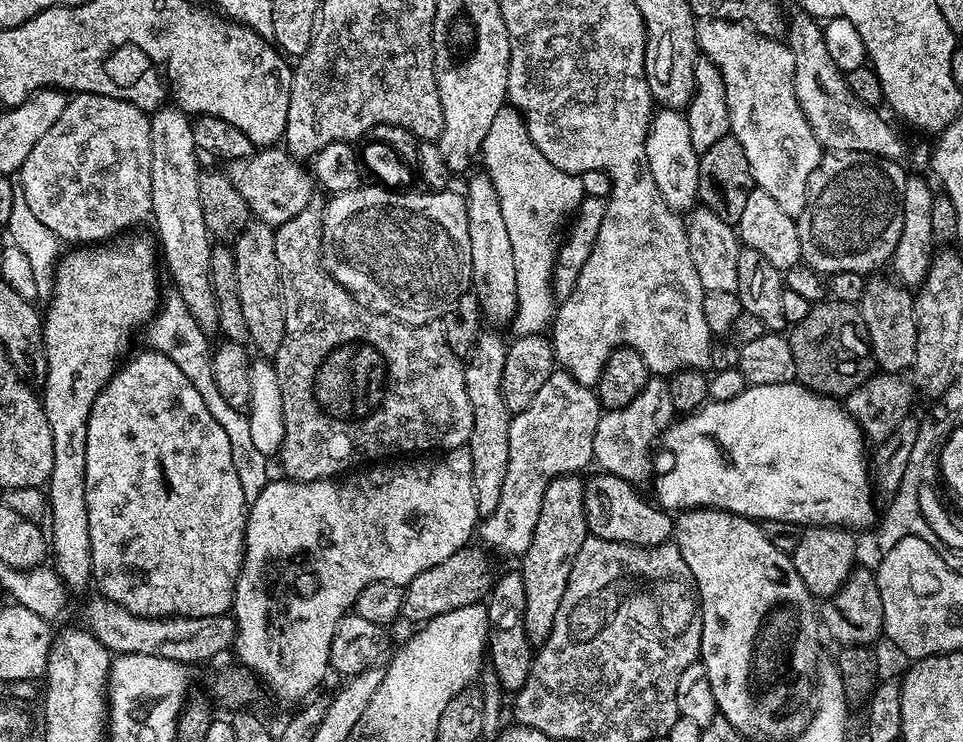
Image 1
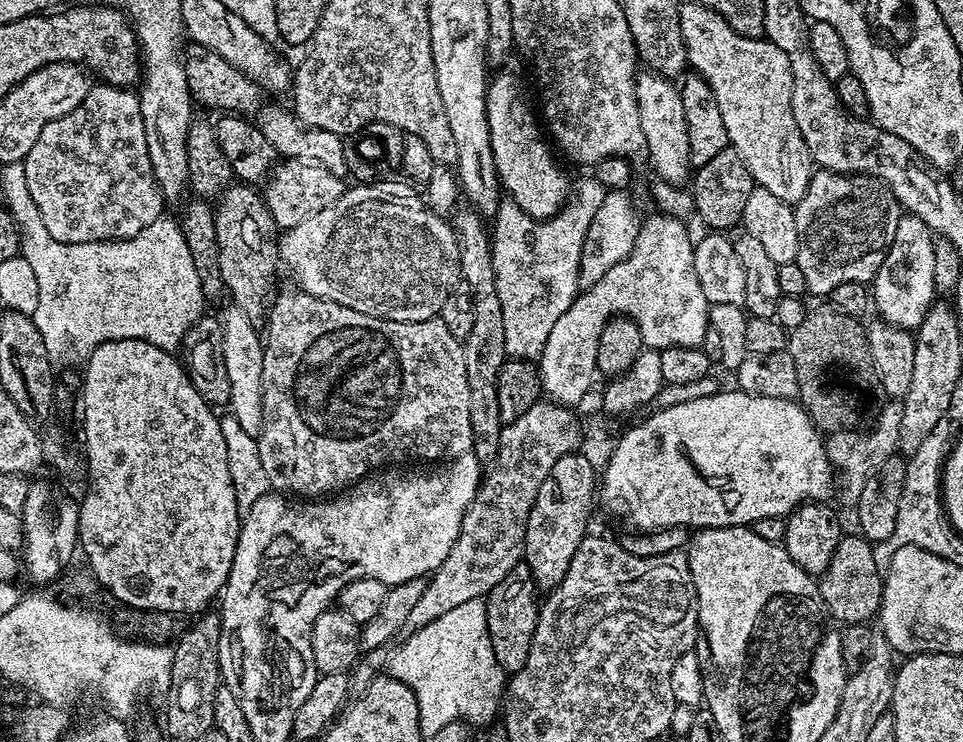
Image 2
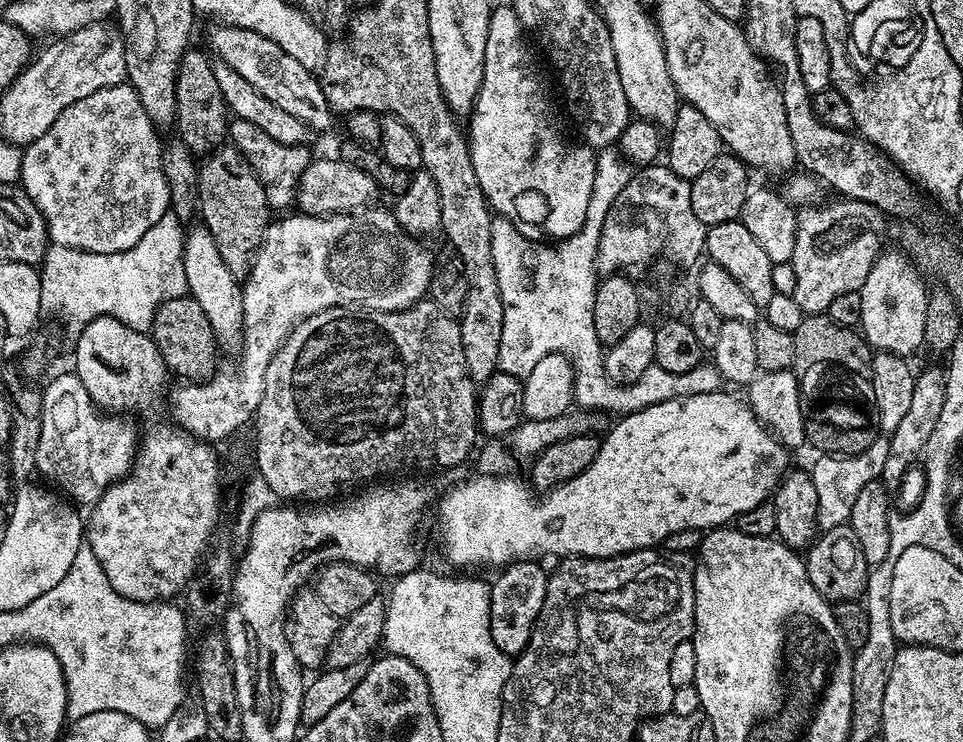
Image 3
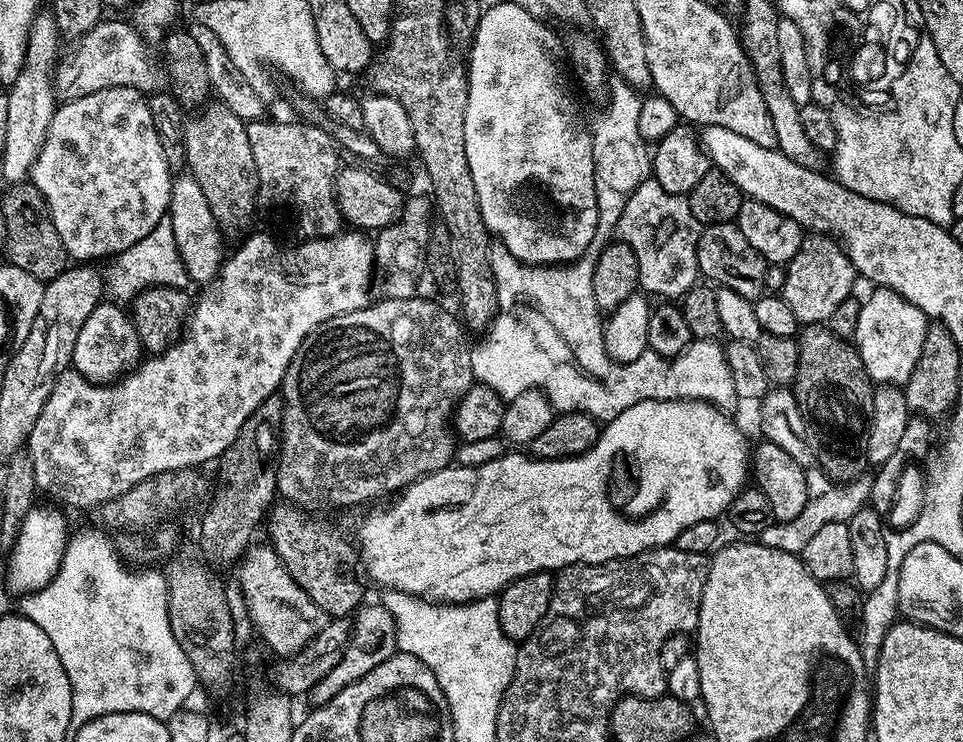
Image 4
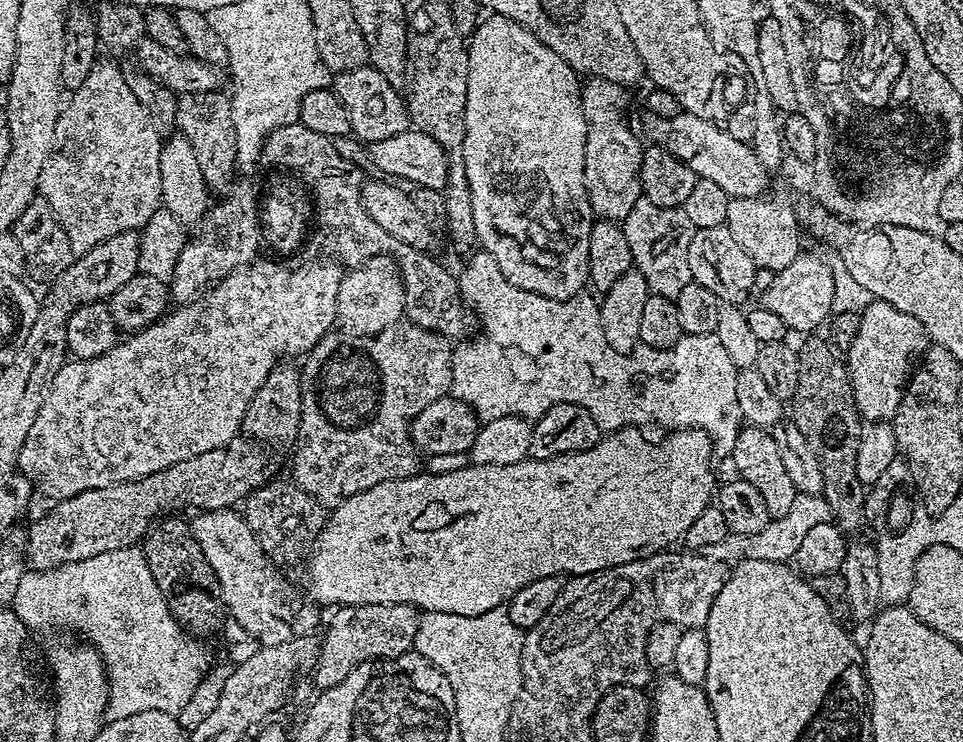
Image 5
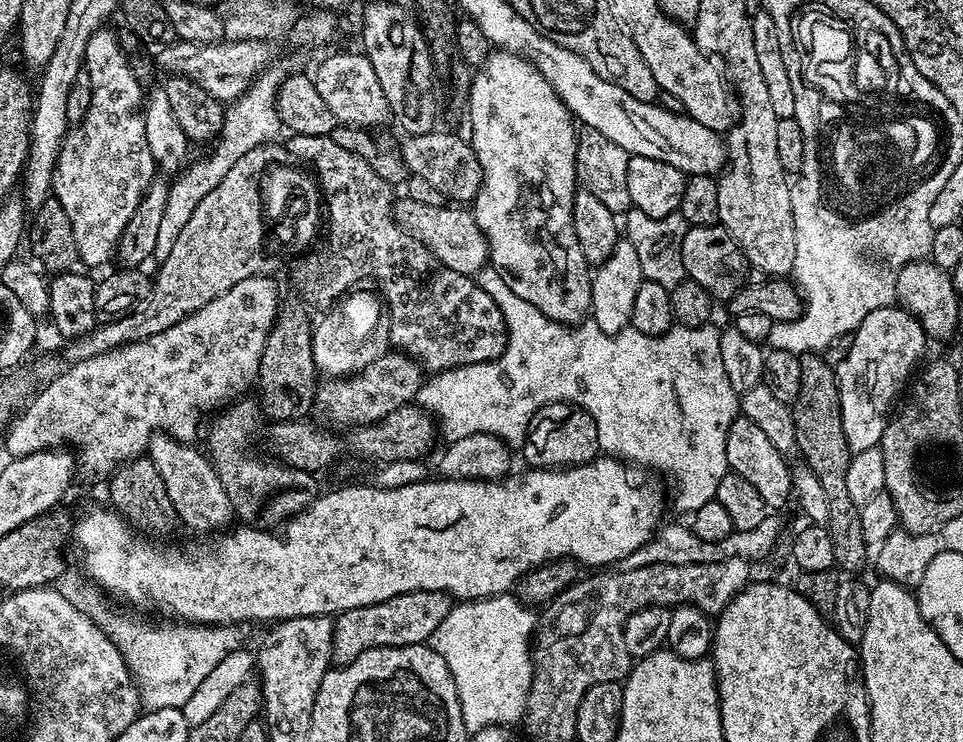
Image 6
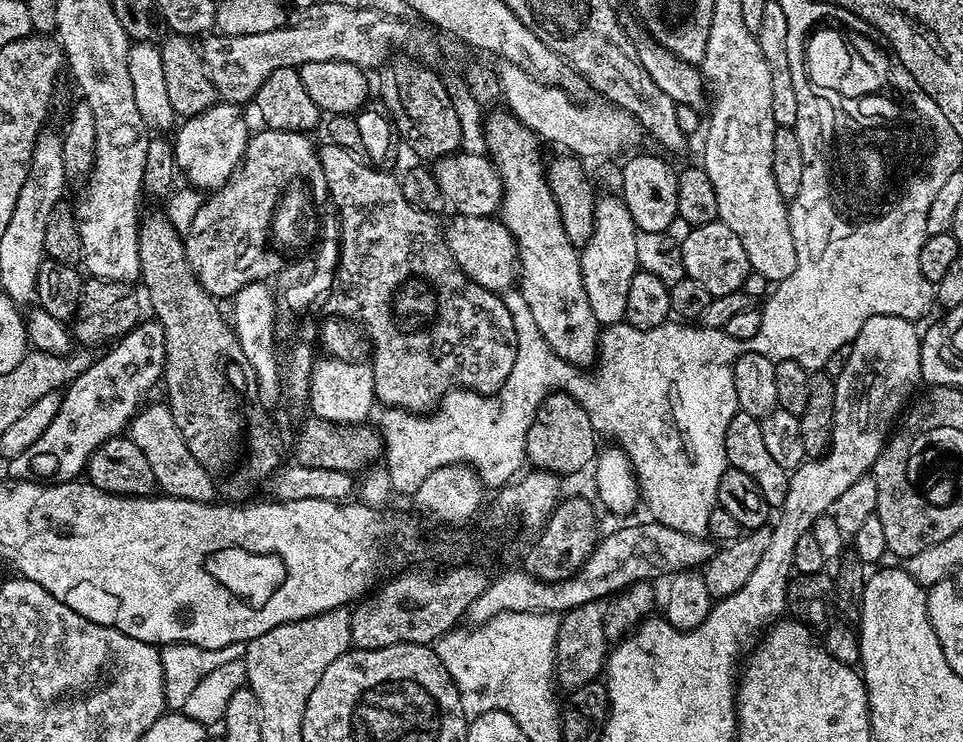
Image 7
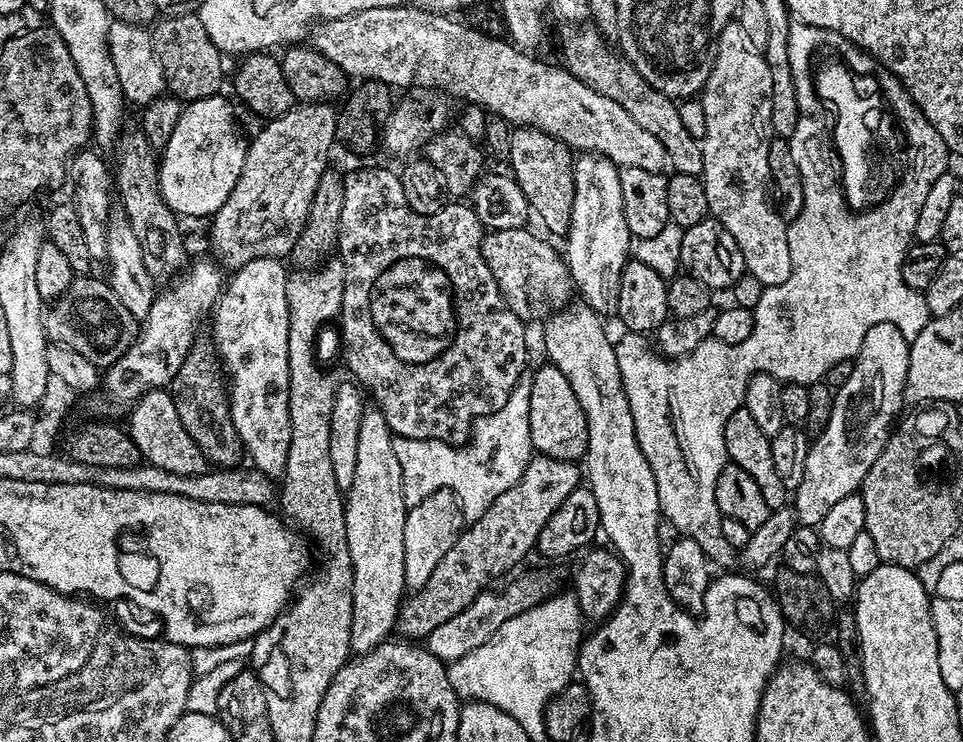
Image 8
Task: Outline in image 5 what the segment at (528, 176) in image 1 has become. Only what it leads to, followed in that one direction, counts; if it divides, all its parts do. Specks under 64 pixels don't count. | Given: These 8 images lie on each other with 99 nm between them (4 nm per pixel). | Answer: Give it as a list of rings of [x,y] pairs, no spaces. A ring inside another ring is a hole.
[[[589,79],[582,88],[584,117],[588,120],[586,134],[586,194],[593,213],[601,220],[623,222],[642,198],[640,167],[644,148],[640,140],[628,129],[620,107],[624,104],[625,89],[609,80]],[[476,250],[471,253],[468,265],[461,272],[458,272],[460,282],[460,295],[464,298],[464,303],[474,306],[475,315],[478,317],[478,324],[484,327],[484,333],[480,337],[468,338],[463,341],[464,344],[453,347],[452,350],[452,386],[451,395],[457,400],[466,402],[480,417],[481,421],[487,422],[497,420],[498,418],[506,418],[507,416],[522,416],[529,422],[535,422],[546,410],[550,410],[550,406],[555,404],[577,404],[586,410],[590,410],[590,414],[594,418],[594,422],[598,422],[601,433],[616,432],[620,428],[631,428],[633,426],[645,426],[644,424],[661,424],[664,430],[679,430],[682,428],[701,428],[712,442],[713,449],[717,453],[731,454],[734,450],[734,438],[738,438],[742,427],[742,417],[736,410],[736,382],[735,379],[728,378],[724,380],[724,368],[726,364],[723,359],[712,360],[712,348],[714,352],[714,340],[712,336],[681,336],[680,340],[674,346],[669,348],[645,348],[637,346],[630,352],[615,352],[606,342],[606,338],[602,334],[602,322],[600,321],[600,305],[595,295],[581,294],[570,298],[569,300],[551,300],[545,296],[534,294],[530,290],[522,290],[518,286],[514,286],[502,274],[502,270],[498,270],[498,262],[494,262],[494,258],[490,253],[483,250]]]

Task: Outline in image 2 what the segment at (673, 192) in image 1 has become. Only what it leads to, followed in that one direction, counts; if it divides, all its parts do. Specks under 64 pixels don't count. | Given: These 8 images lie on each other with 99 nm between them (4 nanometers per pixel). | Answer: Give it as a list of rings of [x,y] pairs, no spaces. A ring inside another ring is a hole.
[[[644,70],[636,78],[636,97],[646,156],[652,159],[653,170],[660,175],[659,179],[663,183],[687,185],[693,175],[694,165],[690,158],[690,138],[686,134],[686,114],[682,111],[679,87],[667,76]]]

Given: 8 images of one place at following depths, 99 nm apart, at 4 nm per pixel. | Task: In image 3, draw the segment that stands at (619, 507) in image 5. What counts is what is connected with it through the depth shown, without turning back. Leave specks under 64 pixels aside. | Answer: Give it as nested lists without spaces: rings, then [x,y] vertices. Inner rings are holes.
[[[721,390],[710,394],[685,396],[679,400],[658,402],[649,405],[648,408],[623,415],[618,424],[613,423],[607,429],[606,435],[600,441],[598,458],[594,458],[594,462],[590,462],[586,470],[582,470],[566,484],[557,484],[555,488],[547,489],[540,494],[540,497],[535,496],[537,493],[527,483],[524,485],[522,481],[515,480],[515,475],[512,474],[504,477],[476,474],[473,480],[450,489],[436,508],[436,520],[440,523],[440,540],[444,543],[445,558],[456,568],[496,568],[495,570],[503,569],[507,565],[516,563],[517,560],[544,558],[540,556],[556,556],[555,558],[587,556],[593,560],[607,560],[609,556],[625,556],[628,552],[638,551],[639,548],[656,548],[663,545],[668,537],[678,530],[719,528],[735,521],[738,514],[754,510],[754,506],[765,503],[775,493],[777,486],[789,471],[790,452],[761,424],[760,419],[743,399],[735,400],[734,397],[727,396],[726,392]]]

